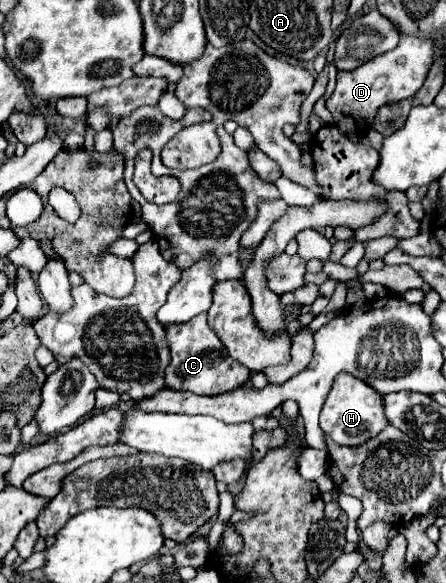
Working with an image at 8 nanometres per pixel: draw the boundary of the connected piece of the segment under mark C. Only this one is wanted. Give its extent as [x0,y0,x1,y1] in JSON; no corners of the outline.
[165,314,249,396]

